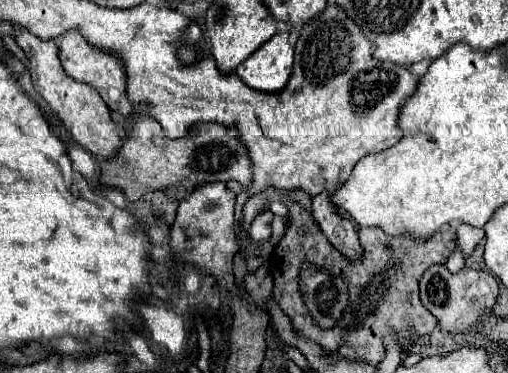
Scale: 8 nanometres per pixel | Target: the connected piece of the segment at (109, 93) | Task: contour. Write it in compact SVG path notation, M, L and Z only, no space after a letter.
M71 30L59 42L59 58L61 58L63 70L71 78L75 78L77 82L85 82L85 84L93 86L111 110L115 110L115 112L119 112L123 116L133 114L133 106L131 106L131 102L127 100L127 94L125 94L123 62L119 62L117 56L109 56L107 52L101 52L101 50L93 48L91 44L87 44L87 40L77 30Z

